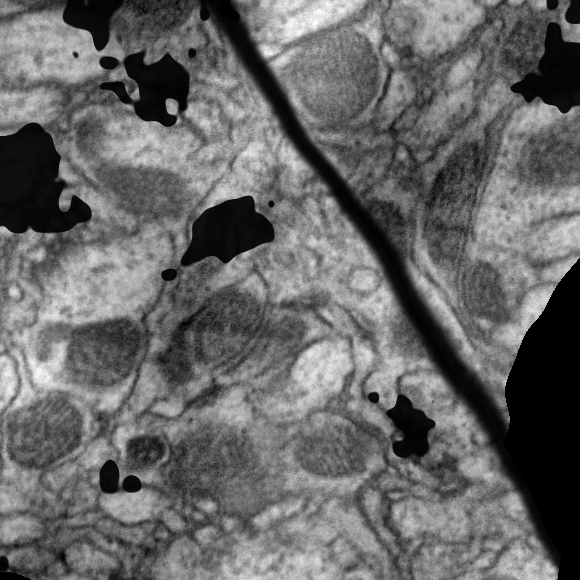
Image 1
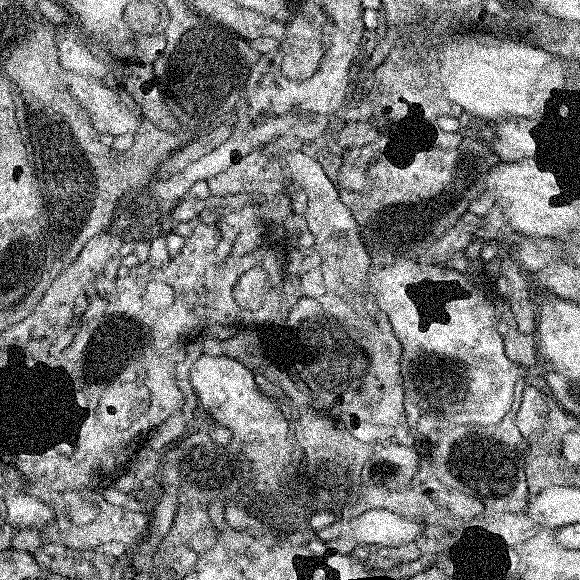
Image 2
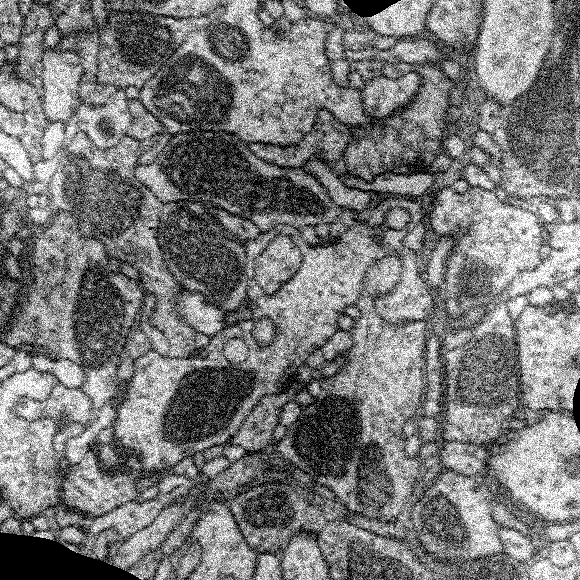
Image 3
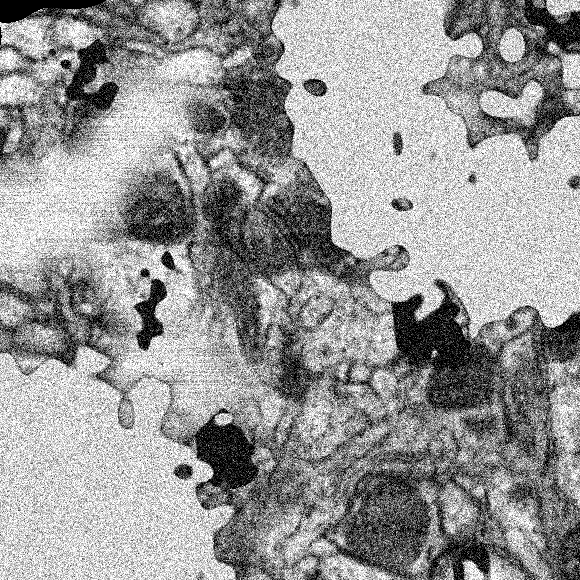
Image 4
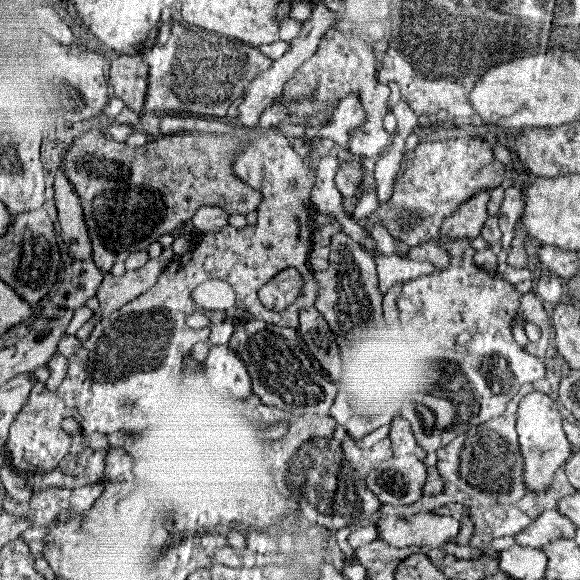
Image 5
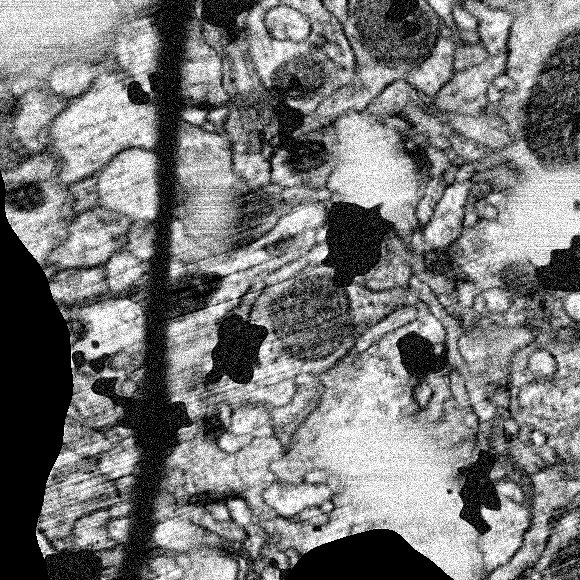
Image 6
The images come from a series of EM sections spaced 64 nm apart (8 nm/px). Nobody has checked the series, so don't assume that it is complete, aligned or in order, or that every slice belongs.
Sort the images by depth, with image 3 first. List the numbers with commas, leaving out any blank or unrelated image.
3, 5, 4, 1, 2, 6

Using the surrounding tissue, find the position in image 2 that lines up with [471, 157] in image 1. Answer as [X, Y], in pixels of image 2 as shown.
[53, 133]

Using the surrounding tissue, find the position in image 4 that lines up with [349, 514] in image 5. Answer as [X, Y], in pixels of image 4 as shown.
[244, 83]

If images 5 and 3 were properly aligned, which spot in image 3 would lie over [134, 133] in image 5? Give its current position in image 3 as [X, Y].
[411, 439]

